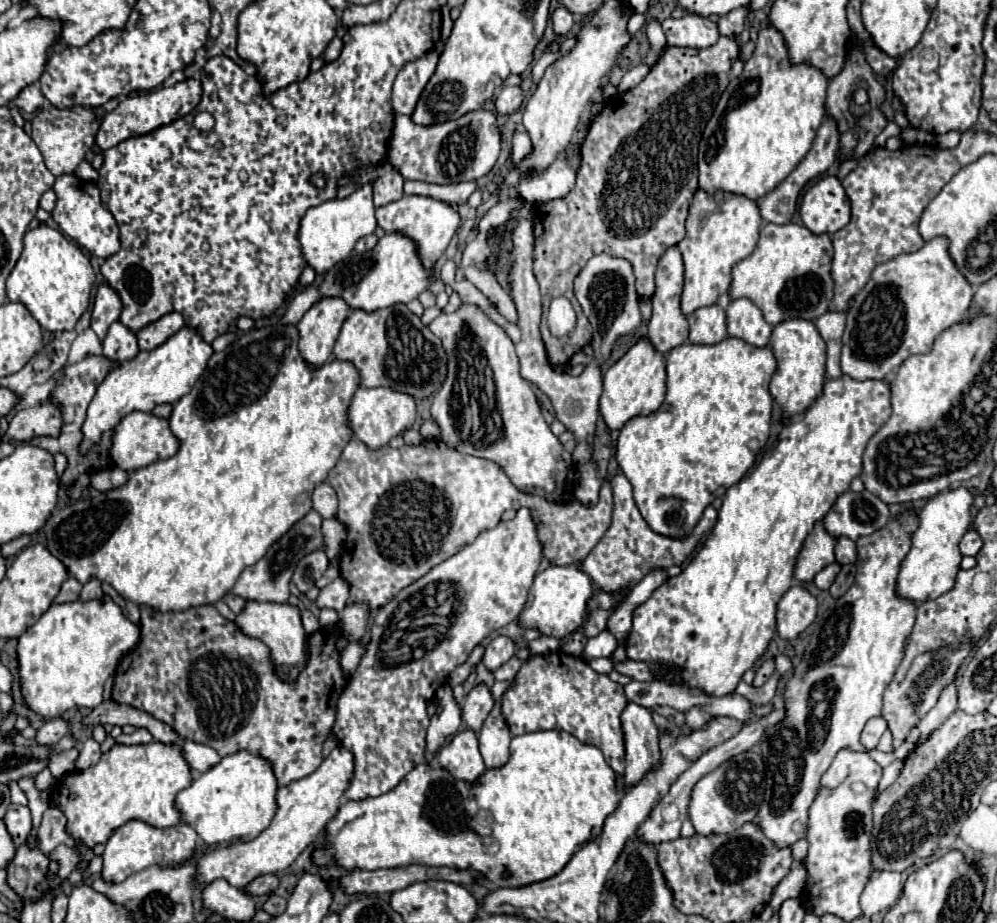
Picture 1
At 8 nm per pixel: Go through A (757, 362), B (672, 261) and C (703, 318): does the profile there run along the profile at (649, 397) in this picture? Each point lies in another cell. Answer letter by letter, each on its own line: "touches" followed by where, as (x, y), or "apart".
A: touches (662, 399)
B: touches (654, 347)
C: apart

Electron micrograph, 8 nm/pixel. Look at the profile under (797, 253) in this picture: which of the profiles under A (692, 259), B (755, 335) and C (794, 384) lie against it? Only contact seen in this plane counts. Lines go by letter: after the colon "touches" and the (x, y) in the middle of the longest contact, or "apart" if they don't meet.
A: touches (743, 259)
B: touches (756, 306)
C: touches (794, 317)

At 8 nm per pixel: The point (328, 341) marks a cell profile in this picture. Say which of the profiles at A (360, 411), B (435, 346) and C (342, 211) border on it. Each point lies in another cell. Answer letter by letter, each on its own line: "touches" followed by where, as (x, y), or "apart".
A: apart
B: touches (339, 333)
C: apart

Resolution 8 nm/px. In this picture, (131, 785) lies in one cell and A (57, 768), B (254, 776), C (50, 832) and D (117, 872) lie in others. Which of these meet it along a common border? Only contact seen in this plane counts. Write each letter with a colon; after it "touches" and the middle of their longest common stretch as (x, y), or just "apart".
A: touches (65, 774)
B: touches (175, 798)
C: touches (65, 822)
D: touches (145, 823)

